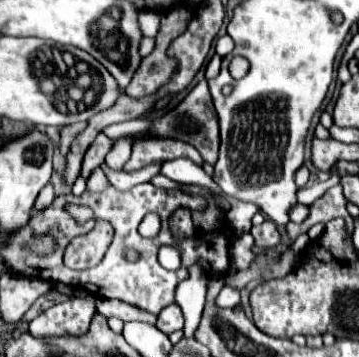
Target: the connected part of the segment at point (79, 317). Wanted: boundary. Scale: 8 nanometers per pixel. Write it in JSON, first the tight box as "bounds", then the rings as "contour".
{"bounds":[29,297,95,337],"contour":[[[71,297],[51,309],[43,311],[29,323],[29,333],[33,337],[63,337],[63,335],[83,335],[89,329],[91,317],[95,313],[95,297]]]}

